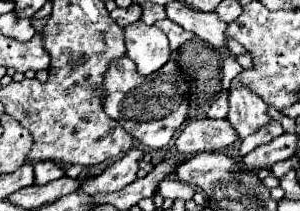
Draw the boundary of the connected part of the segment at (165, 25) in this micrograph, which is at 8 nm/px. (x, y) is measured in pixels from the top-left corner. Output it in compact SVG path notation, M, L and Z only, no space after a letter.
M163 19L163 21L157 21L155 23L167 37L169 37L169 43L171 43L171 49L179 49L185 41L189 41L189 39L193 39L193 35L189 33L189 31L185 31L185 29L181 29L177 23L173 23L173 21L169 21L169 19Z

